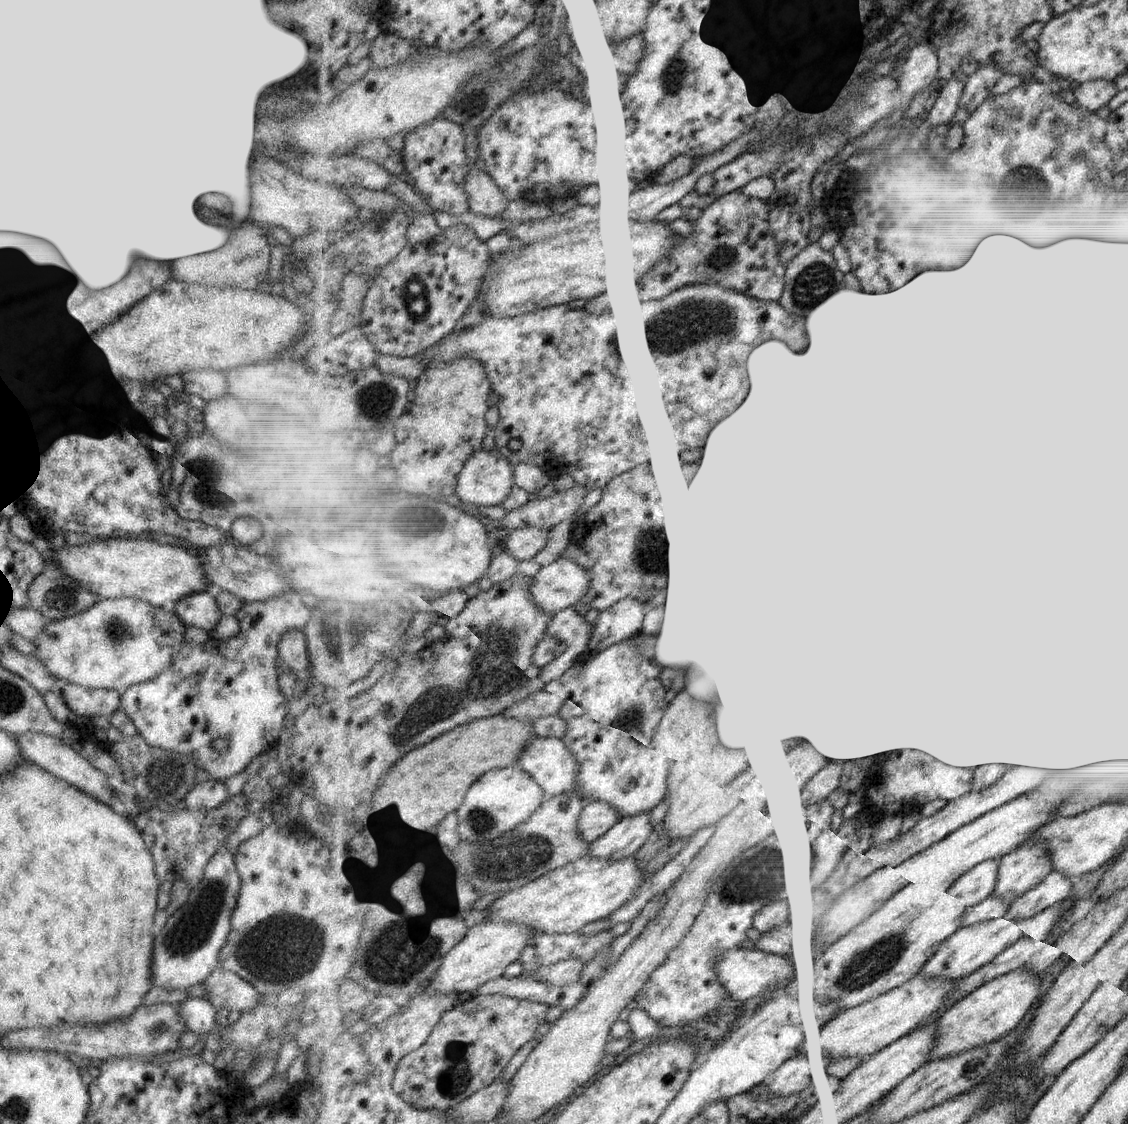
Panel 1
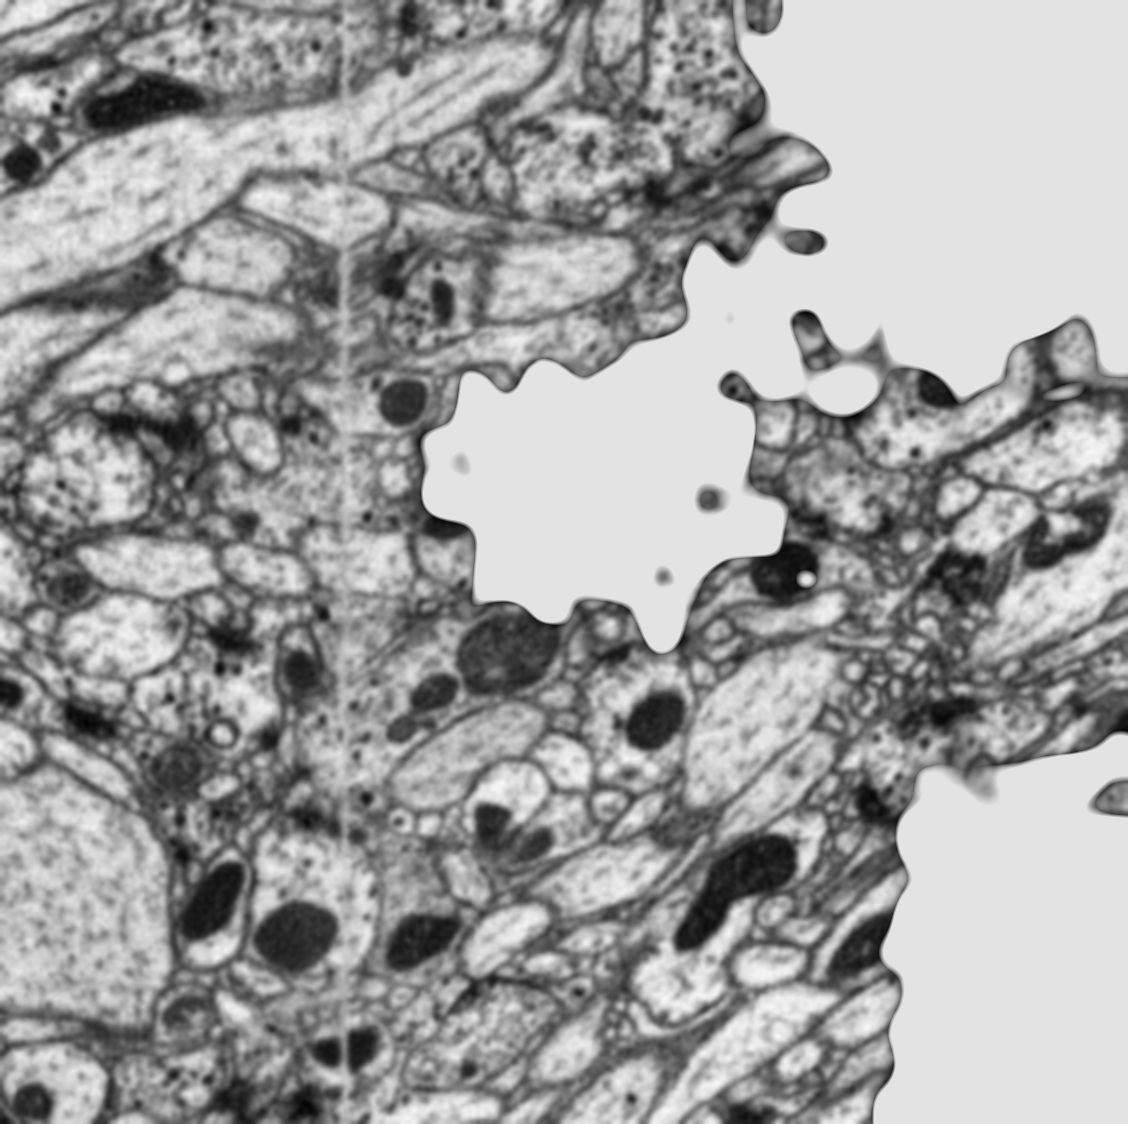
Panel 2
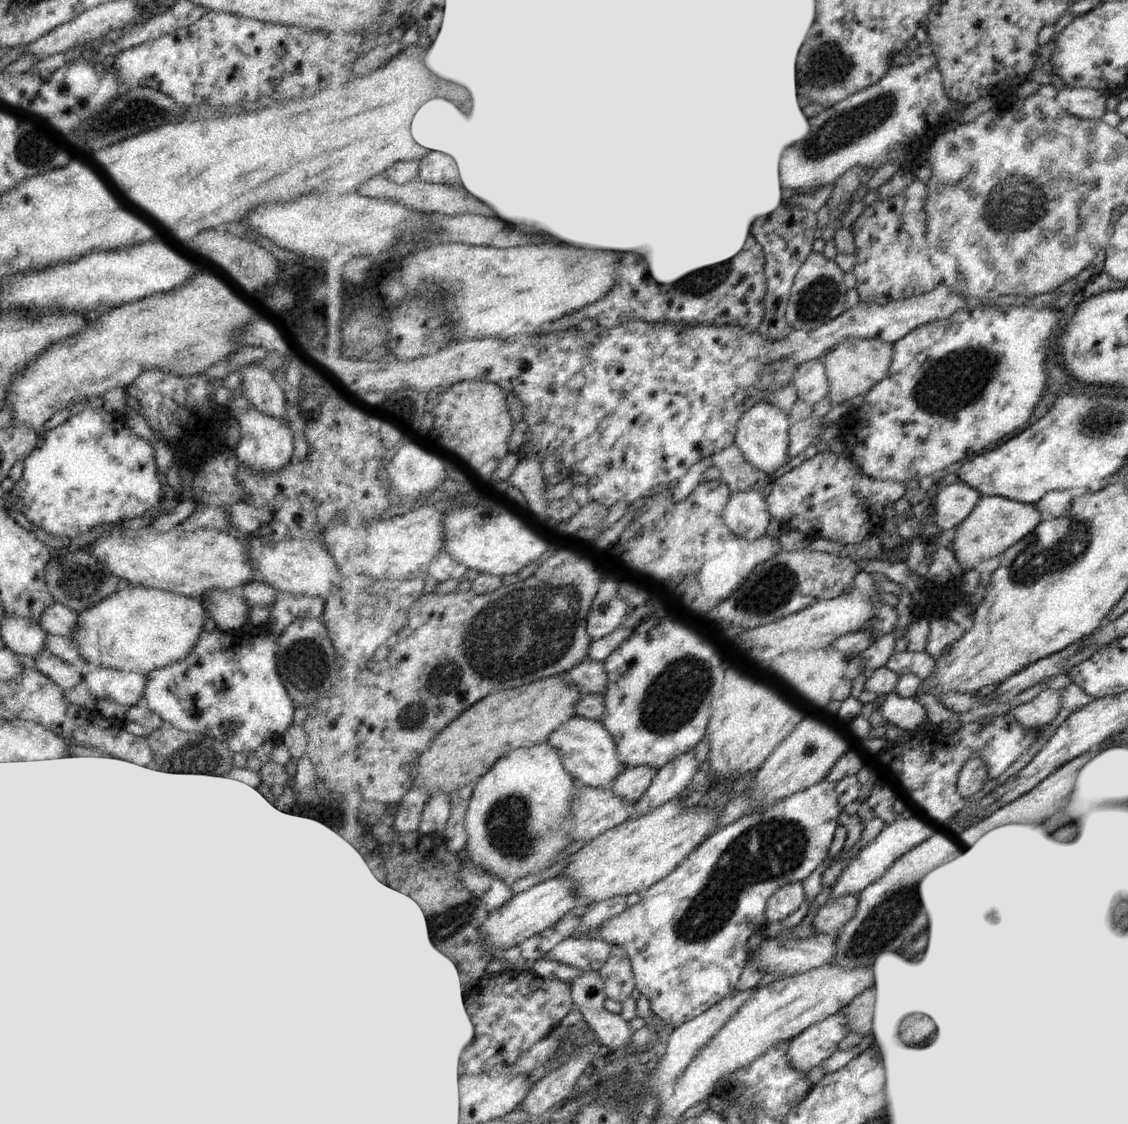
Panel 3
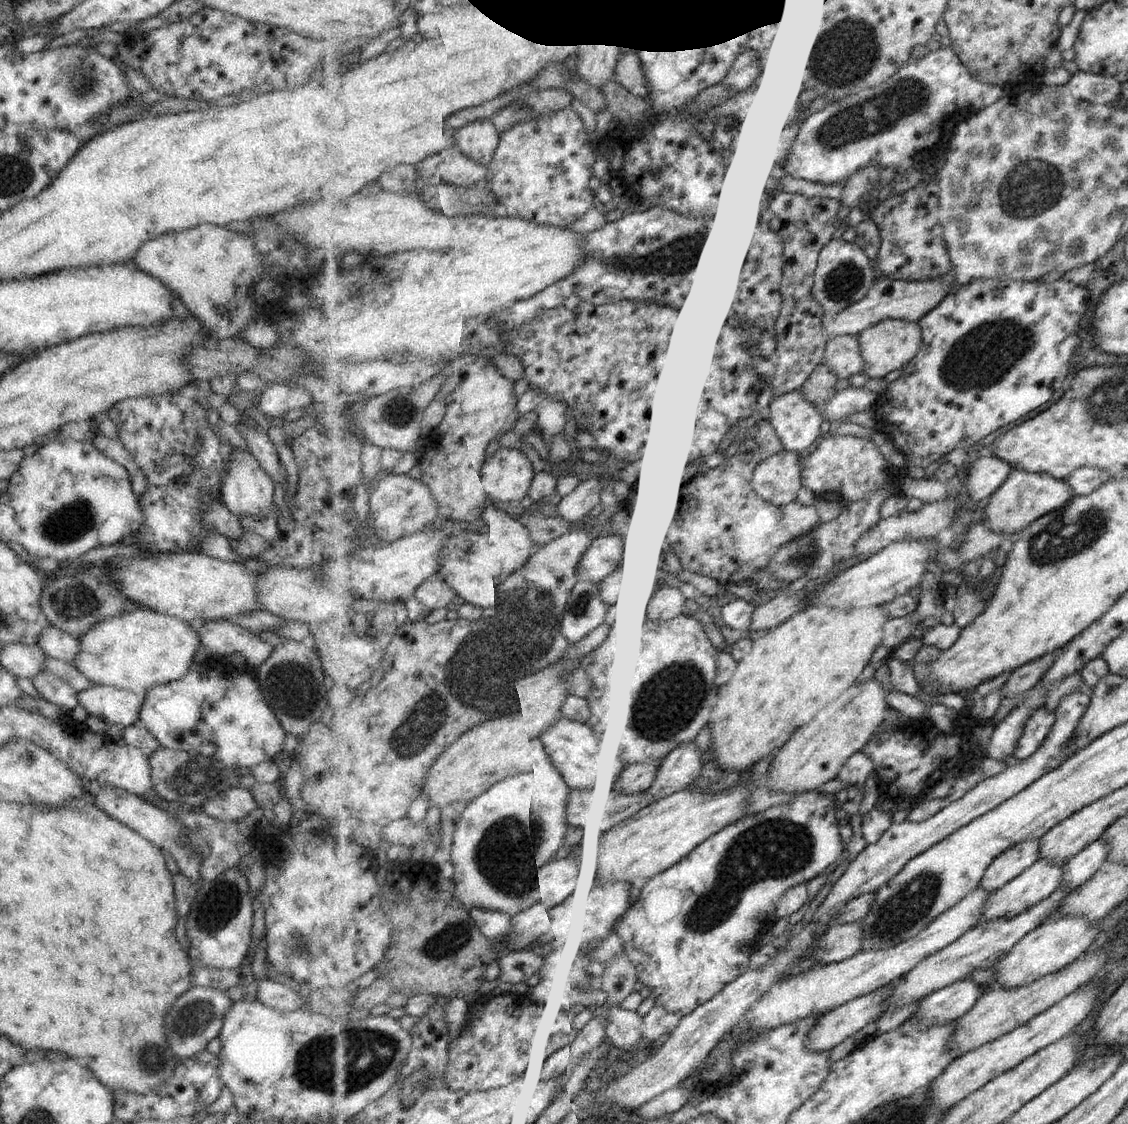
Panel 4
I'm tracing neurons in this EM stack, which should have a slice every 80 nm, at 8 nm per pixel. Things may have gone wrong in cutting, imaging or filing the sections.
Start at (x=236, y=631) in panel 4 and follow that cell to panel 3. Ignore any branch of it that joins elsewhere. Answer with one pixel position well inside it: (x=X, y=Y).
(x=229, y=612)

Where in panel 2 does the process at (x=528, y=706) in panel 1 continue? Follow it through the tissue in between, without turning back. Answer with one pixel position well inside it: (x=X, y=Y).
(x=561, y=696)

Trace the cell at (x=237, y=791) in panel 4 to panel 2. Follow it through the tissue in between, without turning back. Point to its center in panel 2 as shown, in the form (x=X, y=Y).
(x=219, y=786)

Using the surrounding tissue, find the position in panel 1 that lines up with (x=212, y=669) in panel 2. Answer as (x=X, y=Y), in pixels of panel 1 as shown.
(x=213, y=678)

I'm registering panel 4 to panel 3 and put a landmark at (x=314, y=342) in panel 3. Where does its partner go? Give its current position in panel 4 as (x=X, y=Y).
(x=314, y=338)

